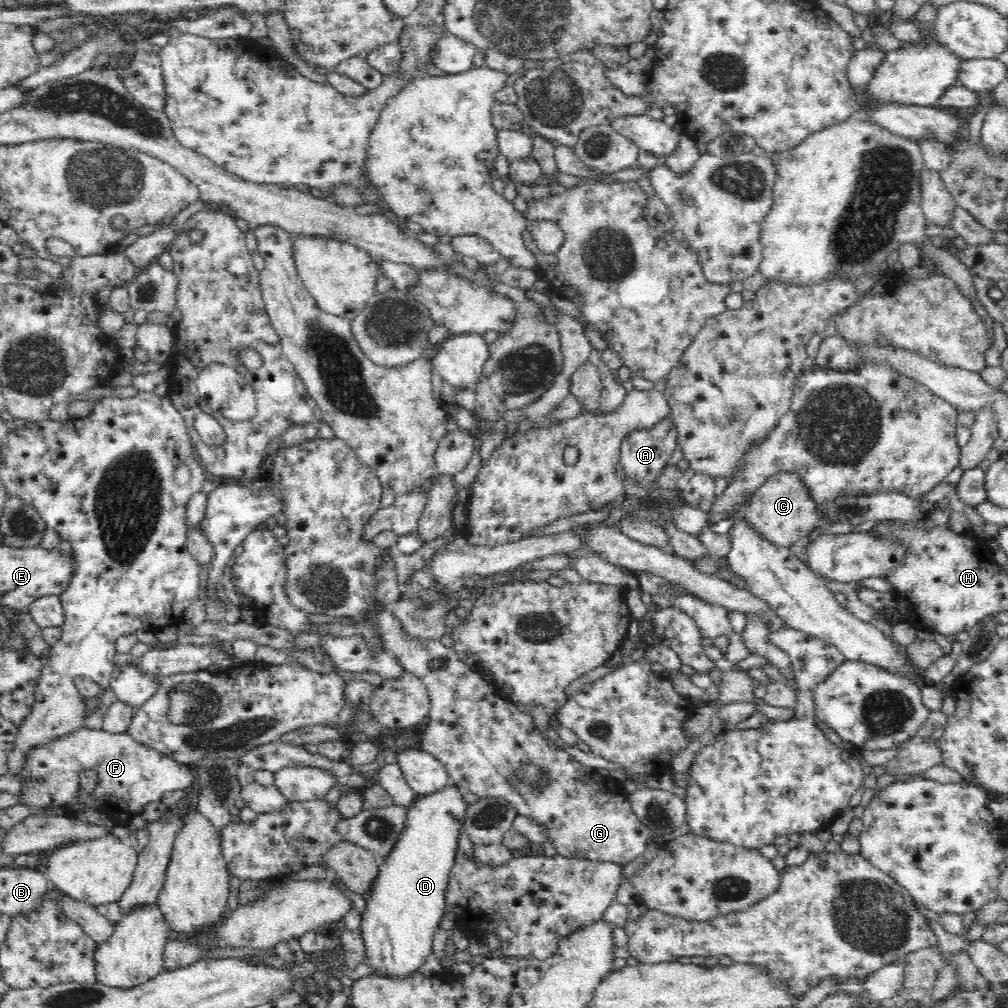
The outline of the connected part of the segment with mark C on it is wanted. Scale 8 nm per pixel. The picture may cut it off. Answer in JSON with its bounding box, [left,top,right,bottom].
[744,471,818,547]

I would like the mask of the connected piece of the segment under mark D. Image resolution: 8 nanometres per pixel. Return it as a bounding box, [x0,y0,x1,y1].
[359,784,468,982]

